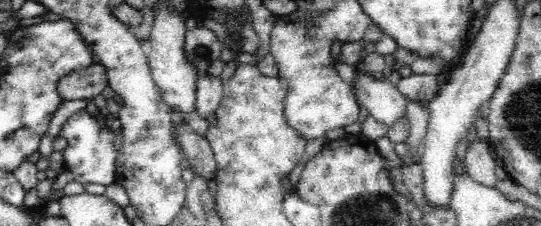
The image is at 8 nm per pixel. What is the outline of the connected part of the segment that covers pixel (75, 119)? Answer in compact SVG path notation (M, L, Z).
M83 109L68 118L59 135L66 138L69 143L68 147L62 151L65 169L72 171L76 182L81 182L83 185L94 182L104 186L115 182L116 158L123 144L121 134L114 134L108 126L104 126L104 122L100 126L100 122L91 116L88 110Z

